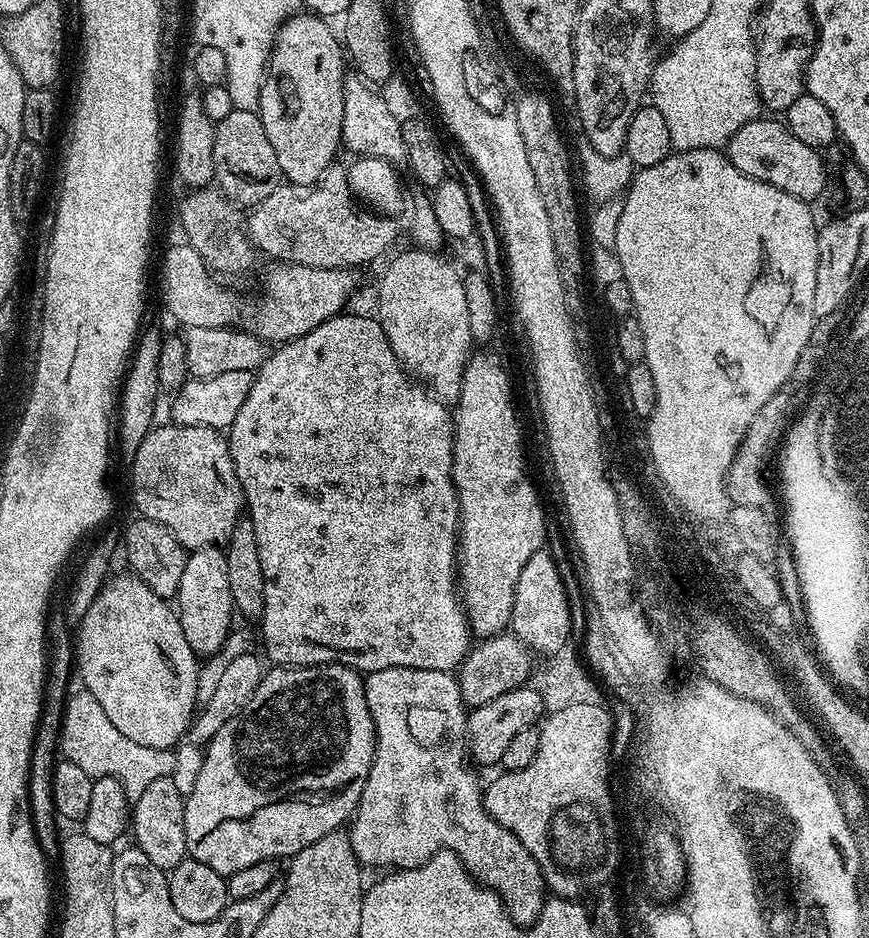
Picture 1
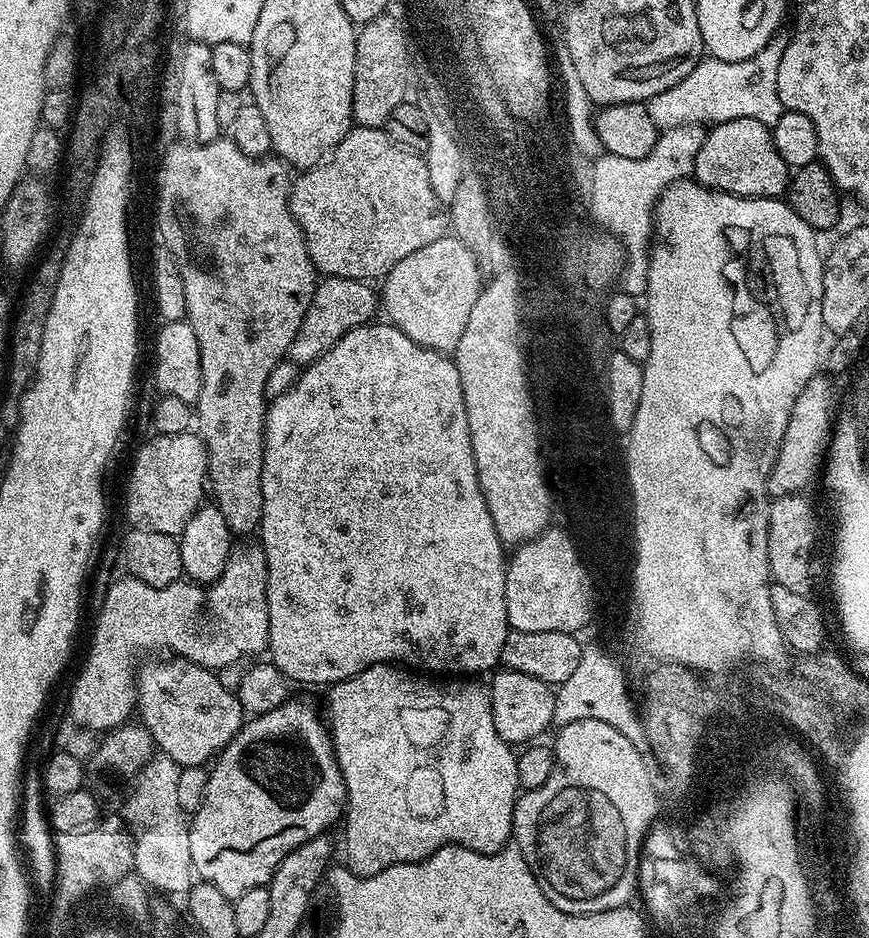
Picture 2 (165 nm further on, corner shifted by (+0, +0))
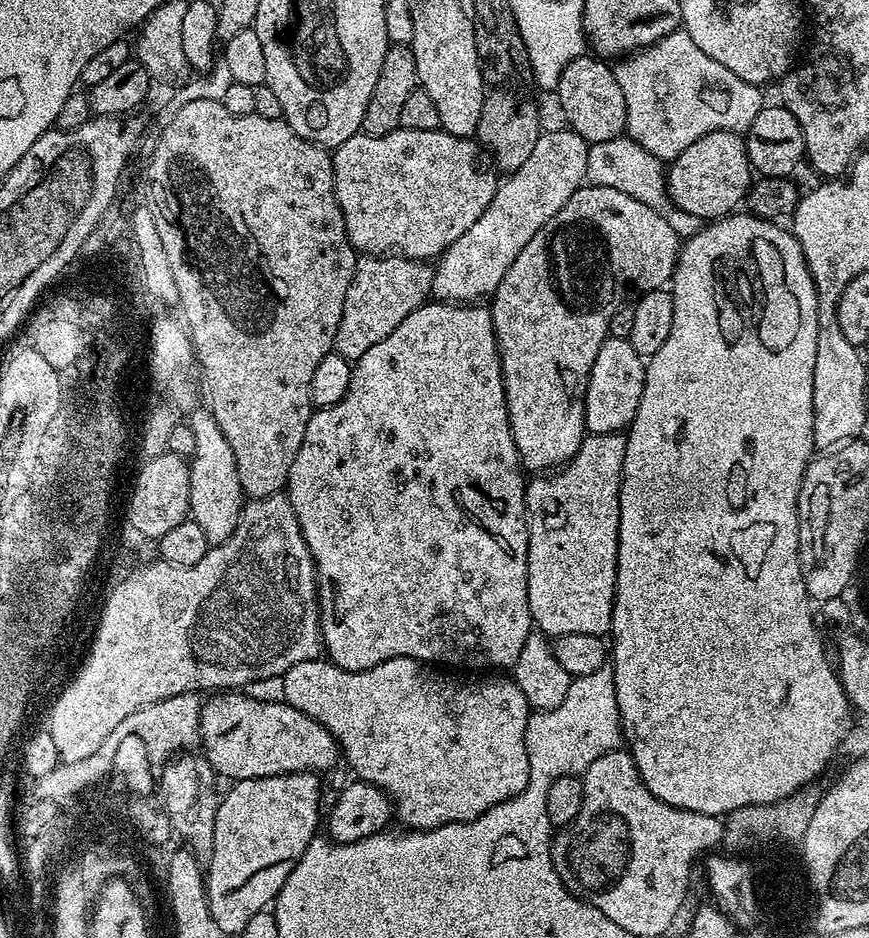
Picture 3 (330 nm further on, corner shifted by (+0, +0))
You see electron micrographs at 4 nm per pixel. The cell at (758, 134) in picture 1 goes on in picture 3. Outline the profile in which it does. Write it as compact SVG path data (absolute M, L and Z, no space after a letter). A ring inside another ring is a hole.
M711 132L698 142L686 146L678 158L674 158L666 168L666 185L668 189L668 199L675 207L681 208L687 214L692 214L705 222L719 220L737 211L736 208L745 203L749 188L754 183L754 169L748 160L748 145L745 137L738 132Z

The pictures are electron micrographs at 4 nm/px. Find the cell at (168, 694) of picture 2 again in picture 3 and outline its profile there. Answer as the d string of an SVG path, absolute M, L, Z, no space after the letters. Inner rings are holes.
M220 690L209 696L212 697L203 701L200 710L199 743L204 744L202 755L210 761L217 777L224 779L225 776L228 782L235 782L291 772L325 774L324 772L330 771L336 763L341 763L340 743L330 734L330 730L326 730L326 726L302 714L302 710L275 699L257 700L255 696L249 696L240 690Z

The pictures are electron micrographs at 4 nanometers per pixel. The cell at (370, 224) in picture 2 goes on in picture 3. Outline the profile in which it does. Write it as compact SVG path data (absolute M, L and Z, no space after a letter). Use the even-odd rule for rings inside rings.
M398 127L390 134L382 134L381 136L357 134L346 138L346 142L342 142L337 146L331 153L331 158L332 169L334 170L334 190L338 198L338 206L342 210L342 218L346 222L348 241L351 242L357 253L369 256L399 254L411 260L425 262L443 256L444 251L449 246L454 242L458 242L458 238L462 238L462 234L466 234L466 230L470 230L470 226L474 226L474 222L478 222L478 218L482 218L482 210L486 210L486 206L490 206L498 187L498 176L494 171L494 164L489 153L475 139L451 136L449 132L440 128L435 128L434 130L410 130L409 128Z

